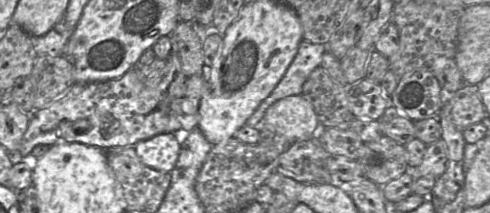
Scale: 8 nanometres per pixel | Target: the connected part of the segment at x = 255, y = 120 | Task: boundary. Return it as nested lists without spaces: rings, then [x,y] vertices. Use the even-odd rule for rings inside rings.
[[[303,39],[283,78],[249,117],[245,125],[260,128],[264,115],[270,106],[286,97],[301,95],[304,83],[313,70],[321,66],[323,54],[327,50],[327,45],[316,44]]]

